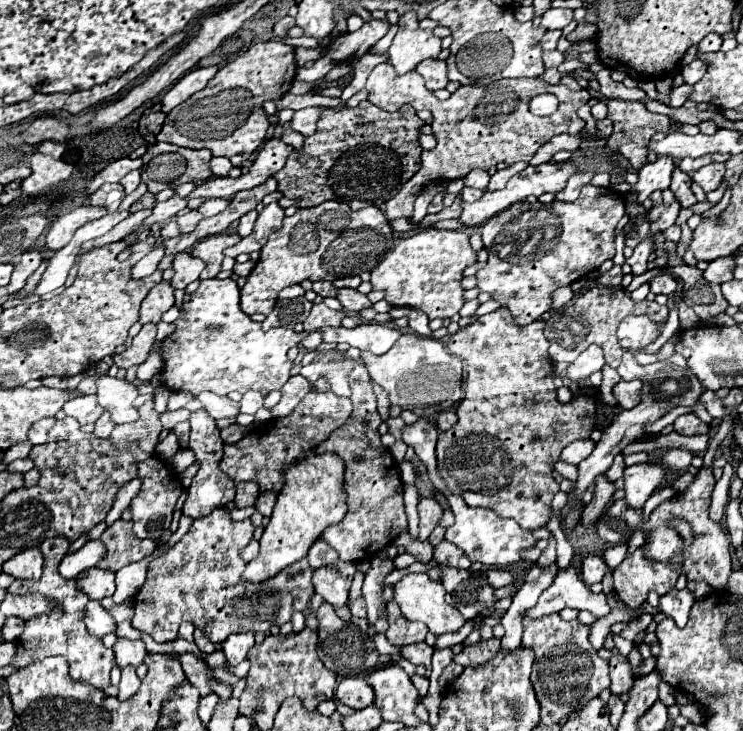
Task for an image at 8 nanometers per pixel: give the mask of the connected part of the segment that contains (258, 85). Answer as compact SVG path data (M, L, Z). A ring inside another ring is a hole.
M277 40L253 44L243 56L225 64L205 86L205 90L193 94L193 98L177 106L165 118L157 140L193 150L207 148L213 156L225 156L233 166L239 166L265 142L269 116L265 114L261 102L279 100L285 96L295 80L295 72L297 64L293 60L293 46Z

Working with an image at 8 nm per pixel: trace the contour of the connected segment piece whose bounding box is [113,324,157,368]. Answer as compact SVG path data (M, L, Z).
M145 324L145 326L141 328L141 332L133 338L131 346L113 356L115 364L117 364L119 368L129 368L129 366L133 366L133 364L145 362L151 346L153 346L153 342L155 342L155 334L157 334L157 326L155 326L155 324Z

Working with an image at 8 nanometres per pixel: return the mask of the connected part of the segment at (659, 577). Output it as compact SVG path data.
M639 548L613 570L615 592L631 608L635 608L647 600L647 594L651 590L657 594L667 594L671 588L675 588L679 574L681 572L677 566L661 566L659 562L655 564L645 560Z

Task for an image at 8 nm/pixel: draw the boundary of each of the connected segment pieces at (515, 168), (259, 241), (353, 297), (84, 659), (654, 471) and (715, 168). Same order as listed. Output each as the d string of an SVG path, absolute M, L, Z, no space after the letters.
M517 162L517 164L511 164L511 166L503 168L503 170L497 170L497 172L491 176L491 182L489 182L487 190L503 188L503 186L509 182L509 178L511 178L511 176L515 176L515 174L517 174L517 172L521 172L521 170L525 170L527 166L529 166L527 162Z
M269 204L263 208L263 212L259 214L255 226L253 226L253 232L249 238L243 238L241 242L237 242L235 246L227 248L225 250L225 256L231 256L231 258L237 258L239 254L251 254L255 250L261 250L269 238L269 234L281 230L281 224L283 224L283 218L285 218L285 212L279 204Z
M341 288L337 298L345 306L345 310L349 310L351 314L357 314L363 308L371 308L373 306L371 300L365 294L361 294L359 290L355 290L355 288Z
M55 536L55 538L47 538L41 542L41 552L45 558L43 564L43 576L39 580L15 580L7 592L11 594L41 594L47 600L55 602L55 608L47 614L41 616L33 616L29 620L25 620L25 630L17 640L17 652L11 660L13 668L23 668L27 664L31 664L33 660L41 660L47 656L63 656L69 662L69 674L73 680L77 682L85 682L97 688L105 688L109 686L109 672L115 666L115 656L113 650L105 648L103 642L99 638L93 638L87 628L85 628L85 606L89 602L89 596L79 590L77 580L71 578L63 578L59 574L59 562L61 558L69 552L71 542L63 536Z
M637 464L629 466L623 472L625 480L625 502L631 508L643 508L647 498L663 480L663 468L657 464Z
M707 164L703 168L699 168L695 174L693 174L693 180L705 190L705 192L711 192L711 190L717 190L721 180L723 180L723 172L725 170L725 164Z

